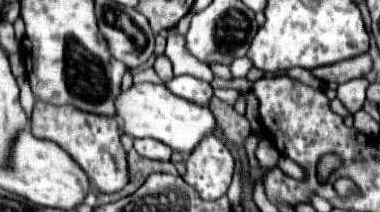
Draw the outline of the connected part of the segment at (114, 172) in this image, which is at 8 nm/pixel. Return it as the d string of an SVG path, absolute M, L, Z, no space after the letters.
M37 102L33 108L33 120L31 120L31 130L33 136L51 140L59 144L87 174L91 182L93 196L97 194L111 194L119 192L123 186L129 182L129 172L127 172L127 152L121 144L121 130L115 118L109 116L91 116L87 112L79 112L77 108L67 108L67 106L51 106Z

